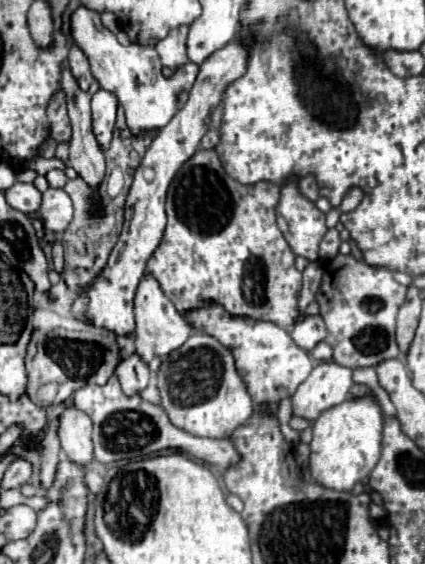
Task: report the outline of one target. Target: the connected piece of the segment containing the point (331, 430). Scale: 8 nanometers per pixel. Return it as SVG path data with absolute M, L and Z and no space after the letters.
M370 396L348 398L324 410L312 424L314 438L310 442L310 474L312 478L330 490L352 490L356 482L370 476L382 450L384 416L378 400Z

